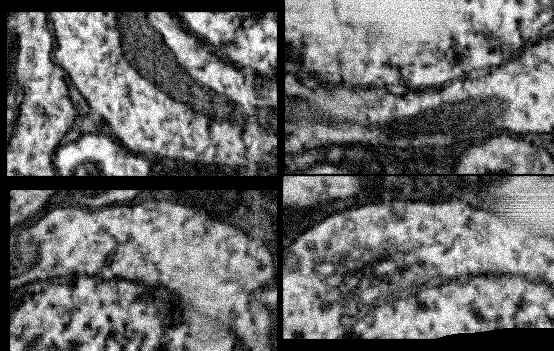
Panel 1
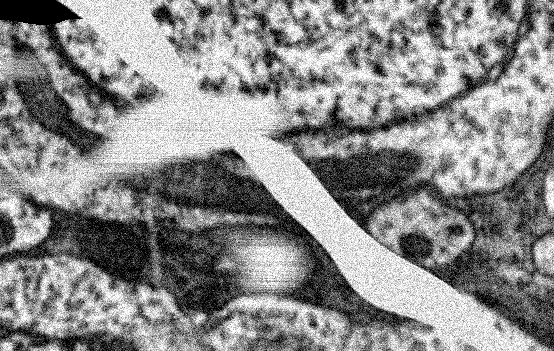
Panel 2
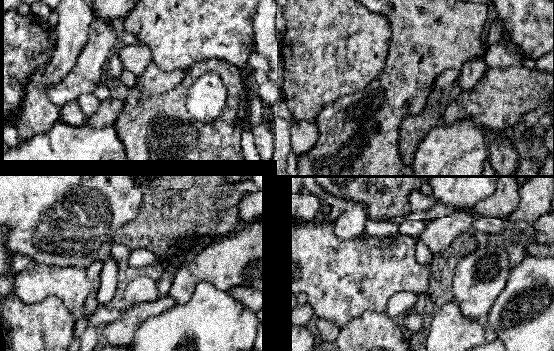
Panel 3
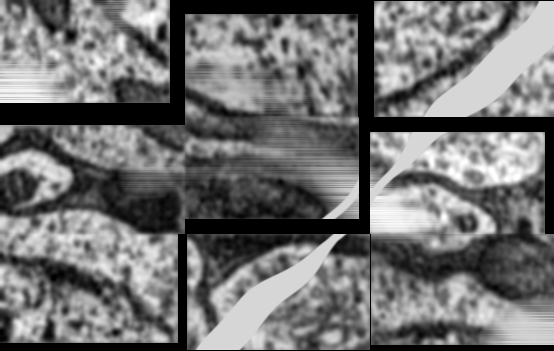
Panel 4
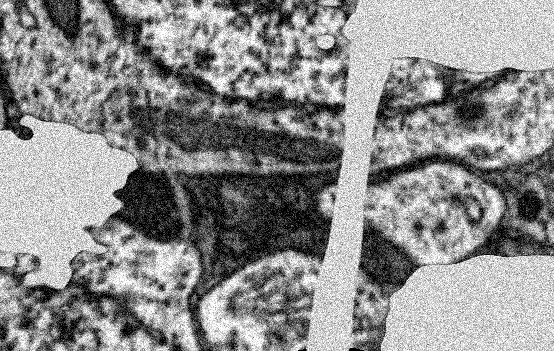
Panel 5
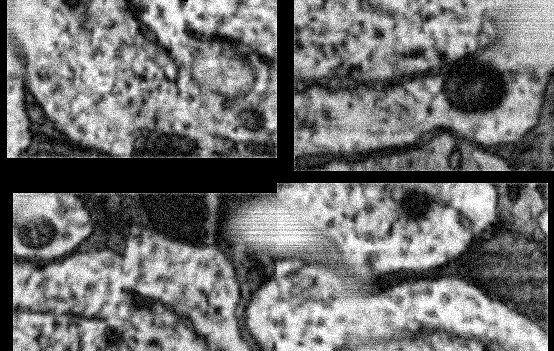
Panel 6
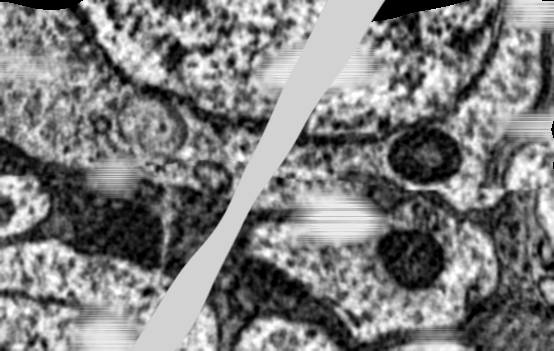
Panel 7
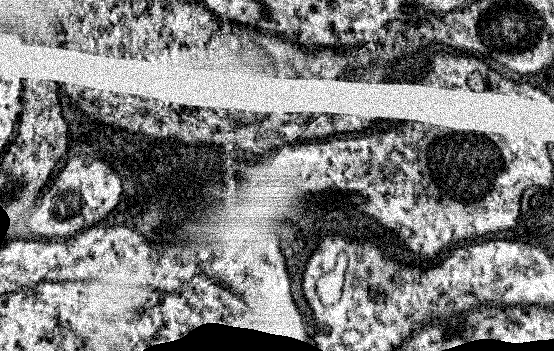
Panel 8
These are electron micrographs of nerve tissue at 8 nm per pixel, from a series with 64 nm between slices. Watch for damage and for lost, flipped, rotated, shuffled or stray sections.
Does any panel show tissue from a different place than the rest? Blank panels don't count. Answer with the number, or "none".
3

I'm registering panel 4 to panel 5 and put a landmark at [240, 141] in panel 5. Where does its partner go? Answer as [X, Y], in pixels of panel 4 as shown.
[256, 129]

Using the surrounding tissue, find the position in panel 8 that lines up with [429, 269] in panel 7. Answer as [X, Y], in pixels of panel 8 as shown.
[484, 174]

